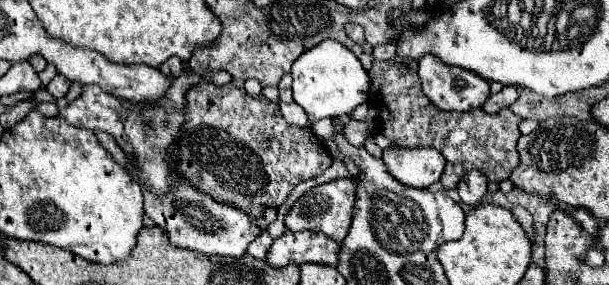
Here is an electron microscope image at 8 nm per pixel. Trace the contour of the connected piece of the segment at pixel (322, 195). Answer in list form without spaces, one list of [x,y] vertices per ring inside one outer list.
[[[335,179],[331,183],[317,185],[293,203],[289,213],[285,215],[285,227],[289,231],[303,231],[303,229],[321,231],[333,241],[341,243],[347,235],[347,227],[351,225],[353,203],[355,203],[355,181],[353,179]]]

